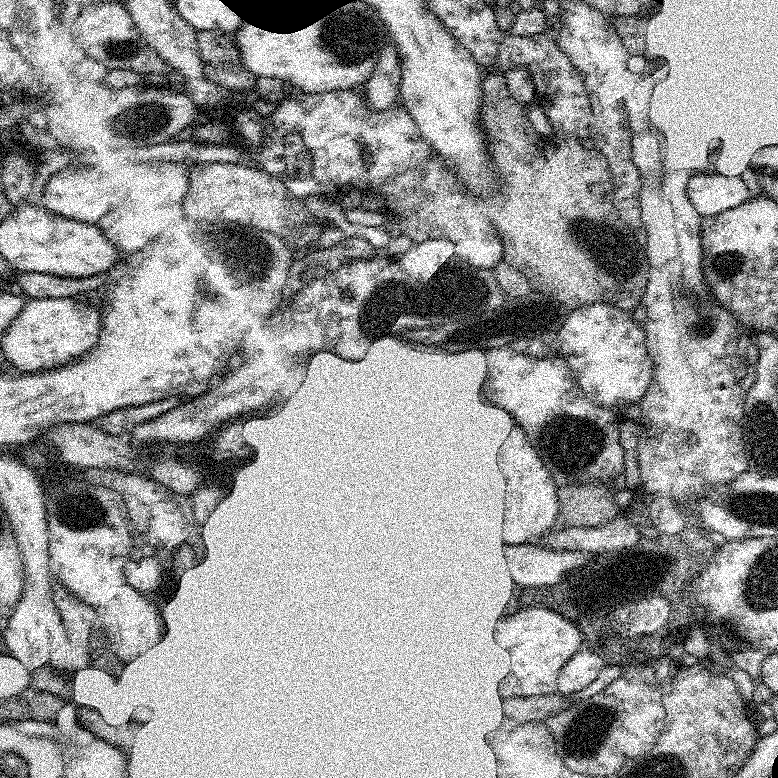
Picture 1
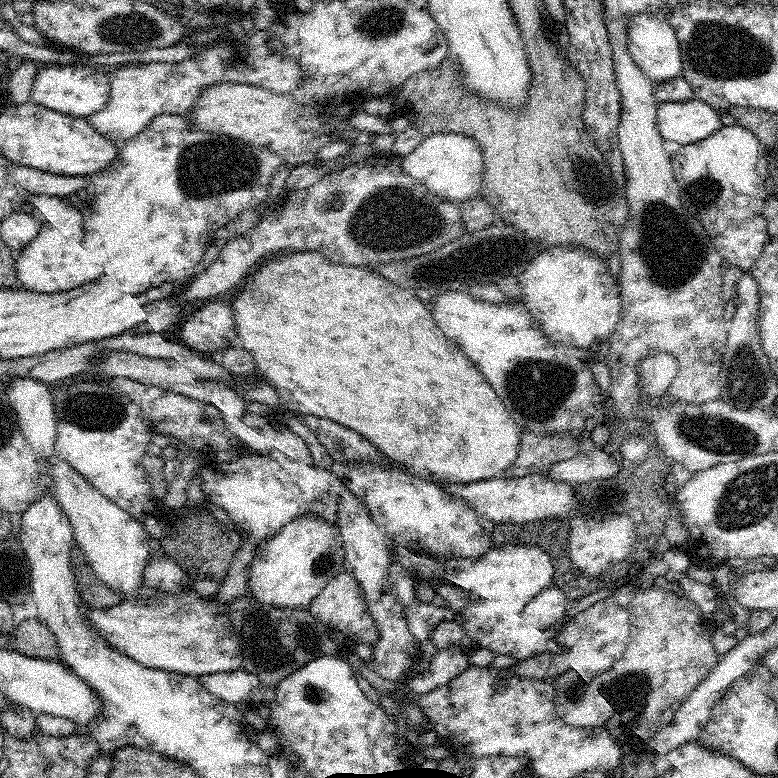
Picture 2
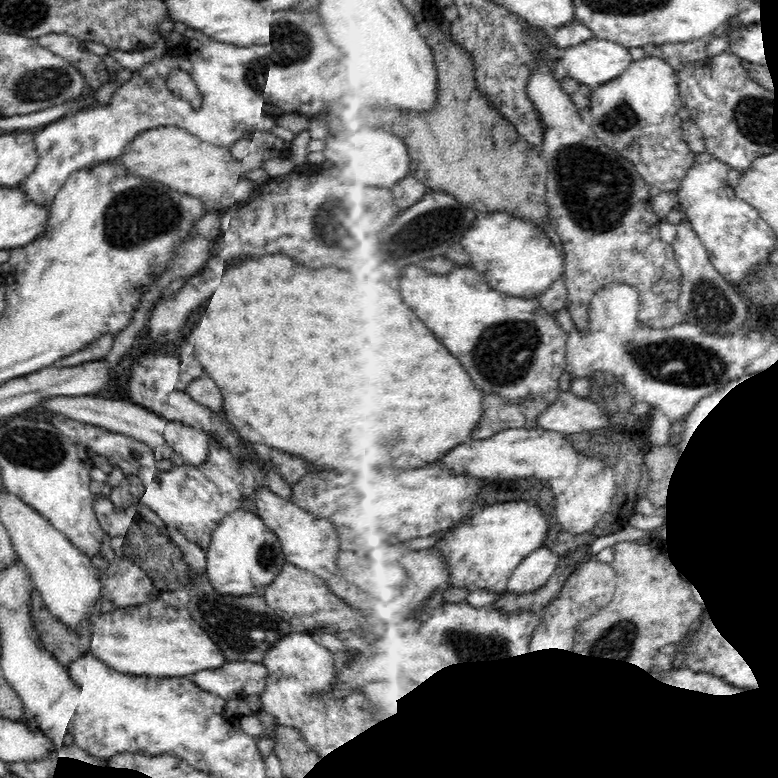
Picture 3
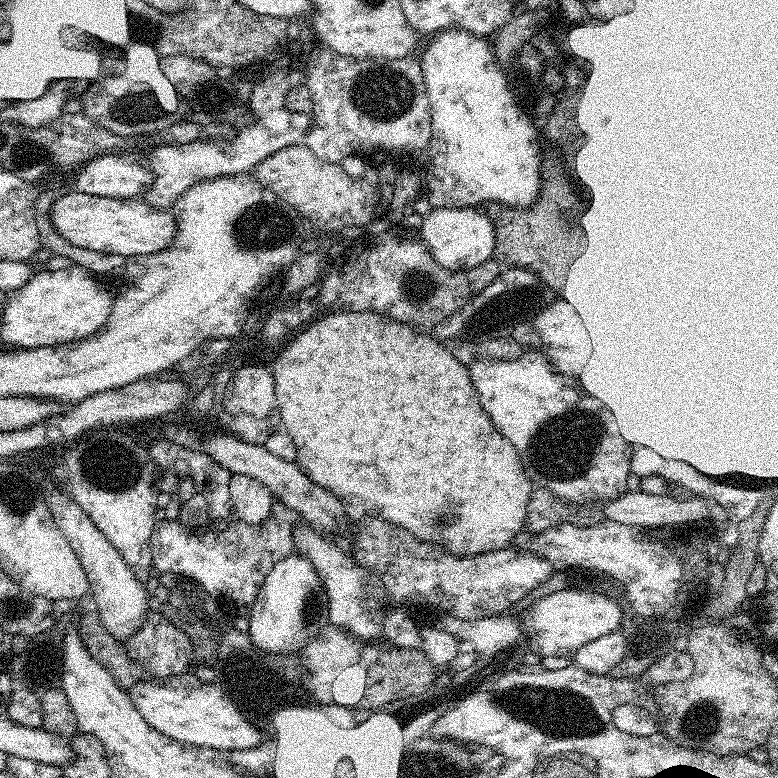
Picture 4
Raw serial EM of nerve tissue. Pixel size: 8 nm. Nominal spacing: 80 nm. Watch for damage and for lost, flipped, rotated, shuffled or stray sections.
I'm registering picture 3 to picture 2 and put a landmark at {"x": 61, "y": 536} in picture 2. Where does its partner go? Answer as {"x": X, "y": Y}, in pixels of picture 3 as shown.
{"x": 25, "y": 594}

